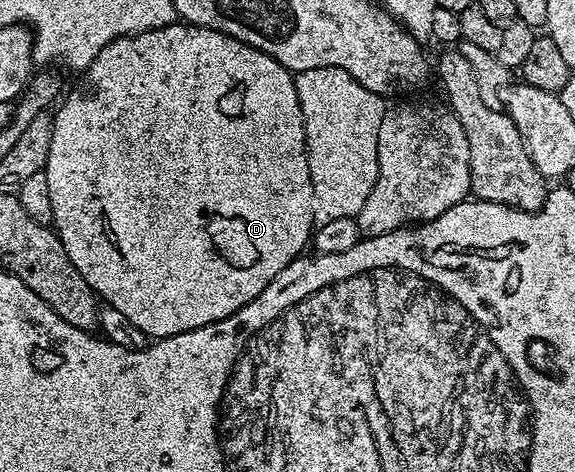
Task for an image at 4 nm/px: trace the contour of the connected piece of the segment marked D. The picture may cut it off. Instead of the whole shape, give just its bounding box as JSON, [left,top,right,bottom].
[43,22,315,338]

